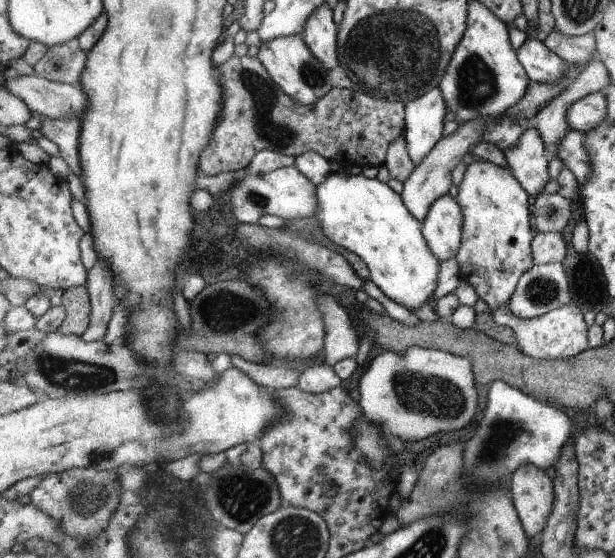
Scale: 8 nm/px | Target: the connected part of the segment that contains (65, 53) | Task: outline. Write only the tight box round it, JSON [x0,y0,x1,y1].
[34,39,89,87]

